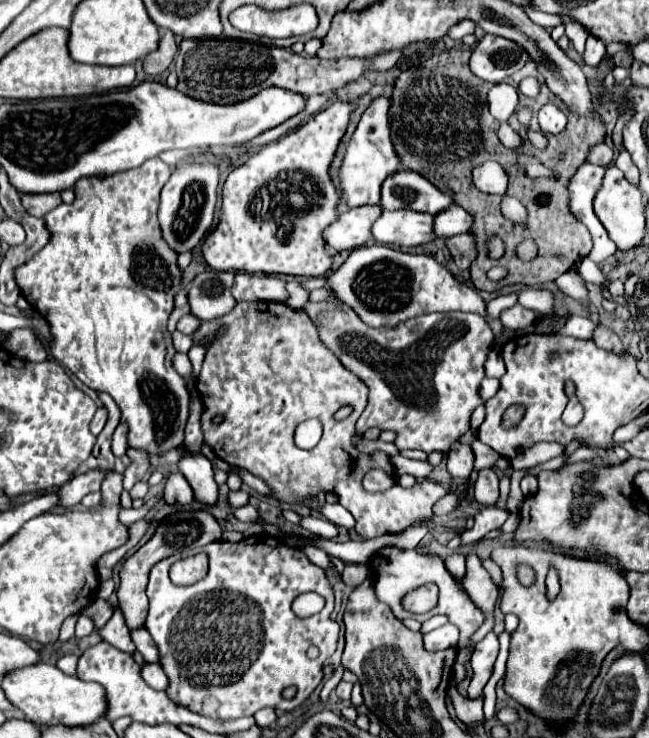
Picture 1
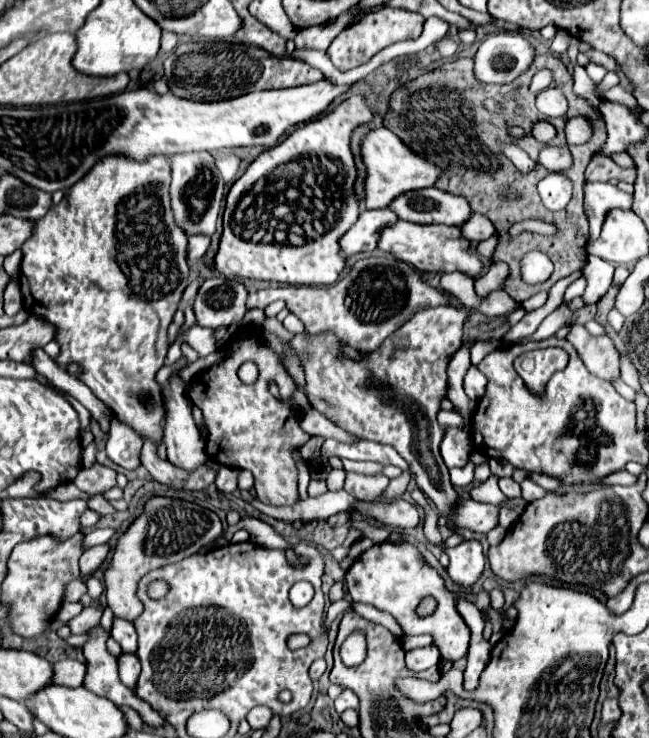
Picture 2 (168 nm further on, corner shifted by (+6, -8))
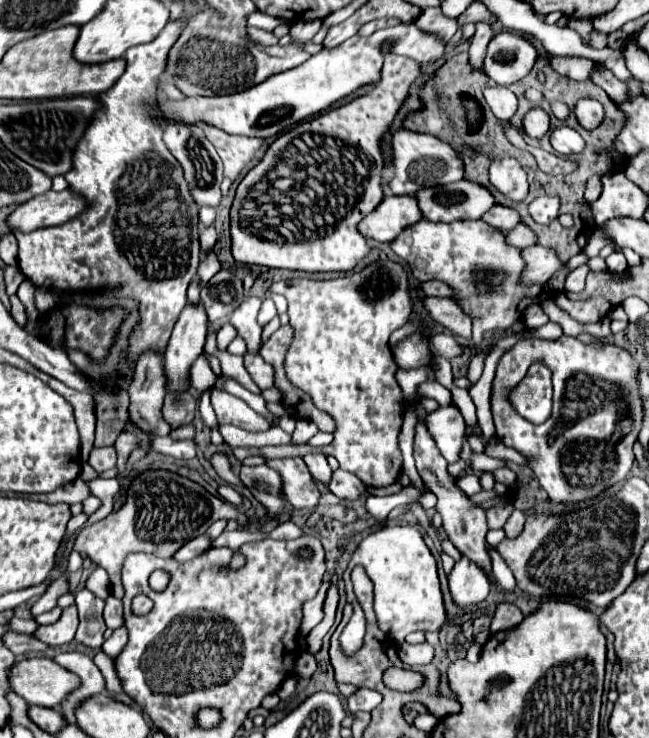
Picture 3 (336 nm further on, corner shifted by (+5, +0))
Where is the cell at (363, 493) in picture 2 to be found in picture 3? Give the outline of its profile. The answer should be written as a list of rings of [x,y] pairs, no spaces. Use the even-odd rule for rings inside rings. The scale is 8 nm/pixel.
[[[384,256],[382,262],[372,262],[350,276],[334,280],[282,280],[274,282],[268,292],[284,294],[288,300],[290,326],[294,328],[294,342],[286,354],[286,374],[290,382],[310,394],[314,404],[328,412],[338,424],[332,444],[312,450],[334,456],[340,462],[340,468],[356,474],[366,486],[376,488],[396,482],[402,470],[402,456],[398,448],[398,432],[402,426],[402,390],[394,380],[396,364],[392,360],[388,338],[410,320],[414,310],[414,296],[410,292],[406,268]]]

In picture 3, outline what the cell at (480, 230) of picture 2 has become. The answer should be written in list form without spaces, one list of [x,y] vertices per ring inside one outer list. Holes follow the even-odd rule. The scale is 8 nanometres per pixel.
[[[496,204],[494,208],[490,208],[490,212],[486,212],[486,216],[482,216],[482,220],[492,228],[498,228],[500,232],[508,232],[520,222],[520,216],[516,210]]]

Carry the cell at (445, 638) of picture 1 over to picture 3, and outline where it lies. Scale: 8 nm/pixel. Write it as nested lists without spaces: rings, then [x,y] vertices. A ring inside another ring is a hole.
[[[404,642],[398,646],[398,656],[408,666],[430,664],[434,658],[434,648],[428,642],[424,642],[424,644],[406,644]]]

